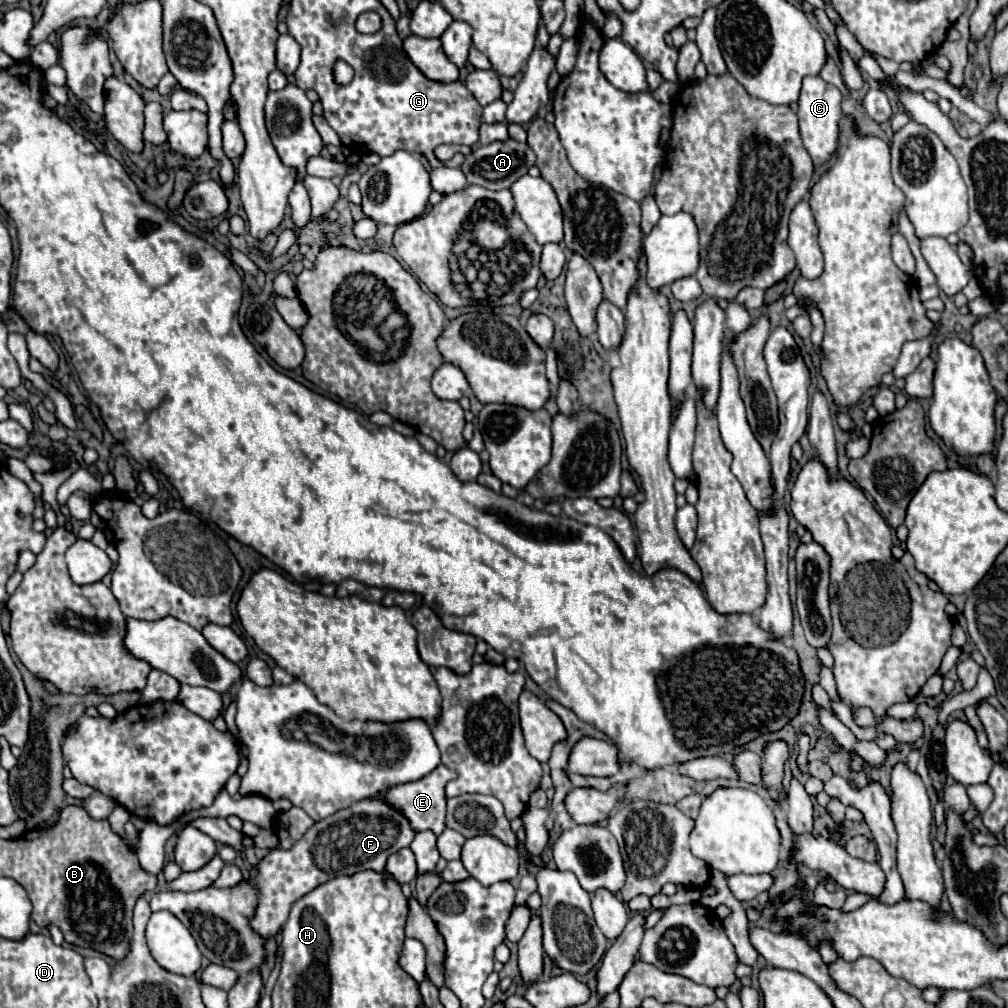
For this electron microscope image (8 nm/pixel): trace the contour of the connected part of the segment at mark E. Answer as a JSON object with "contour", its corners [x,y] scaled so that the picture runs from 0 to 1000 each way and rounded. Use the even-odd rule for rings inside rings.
{"contour":[[[436,758],[428,768],[420,770],[412,776],[394,778],[390,782],[384,782],[384,784],[376,786],[372,792],[378,792],[386,800],[394,802],[394,806],[398,806],[406,813],[406,817],[412,825],[428,823],[432,829],[436,829],[441,823],[441,778],[445,774],[449,774],[449,766],[445,766],[445,762]]]}

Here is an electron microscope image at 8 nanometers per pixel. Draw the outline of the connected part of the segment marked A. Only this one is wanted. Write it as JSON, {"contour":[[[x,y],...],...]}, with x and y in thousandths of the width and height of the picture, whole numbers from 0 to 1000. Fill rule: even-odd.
{"contour":[[[499,139],[499,141],[487,141],[483,145],[477,145],[469,149],[465,155],[461,155],[461,161],[457,165],[459,173],[463,175],[465,183],[473,183],[485,188],[499,188],[505,187],[511,179],[523,173],[527,165],[531,165],[531,153],[523,145],[523,141],[511,141],[511,139]]]}

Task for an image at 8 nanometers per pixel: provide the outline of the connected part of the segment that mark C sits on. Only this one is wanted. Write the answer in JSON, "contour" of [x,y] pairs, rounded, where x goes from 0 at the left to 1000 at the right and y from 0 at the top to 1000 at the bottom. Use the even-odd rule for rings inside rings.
{"contour":[[[799,75],[795,95],[793,95],[793,127],[797,135],[797,143],[807,159],[809,165],[814,165],[820,161],[828,147],[830,147],[830,135],[832,135],[832,119],[836,115],[834,111],[834,91],[830,85],[818,81],[814,75]]]}

